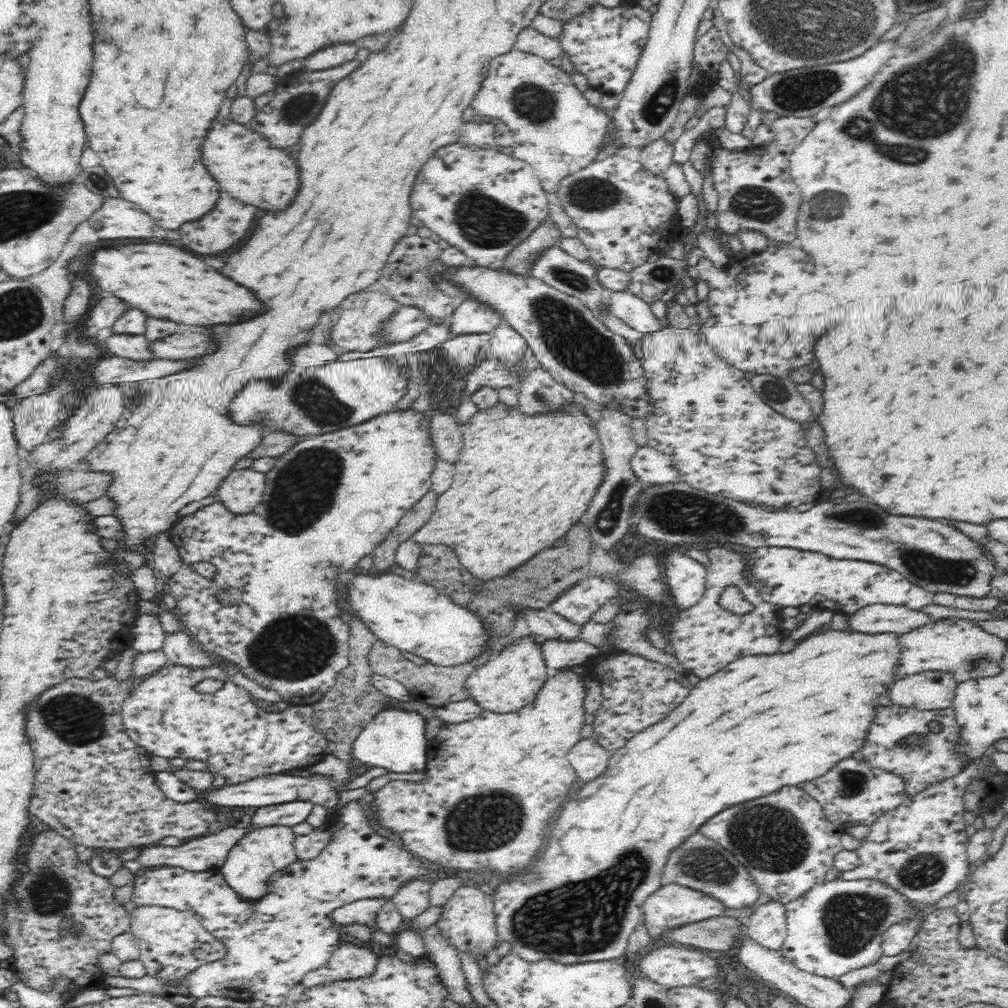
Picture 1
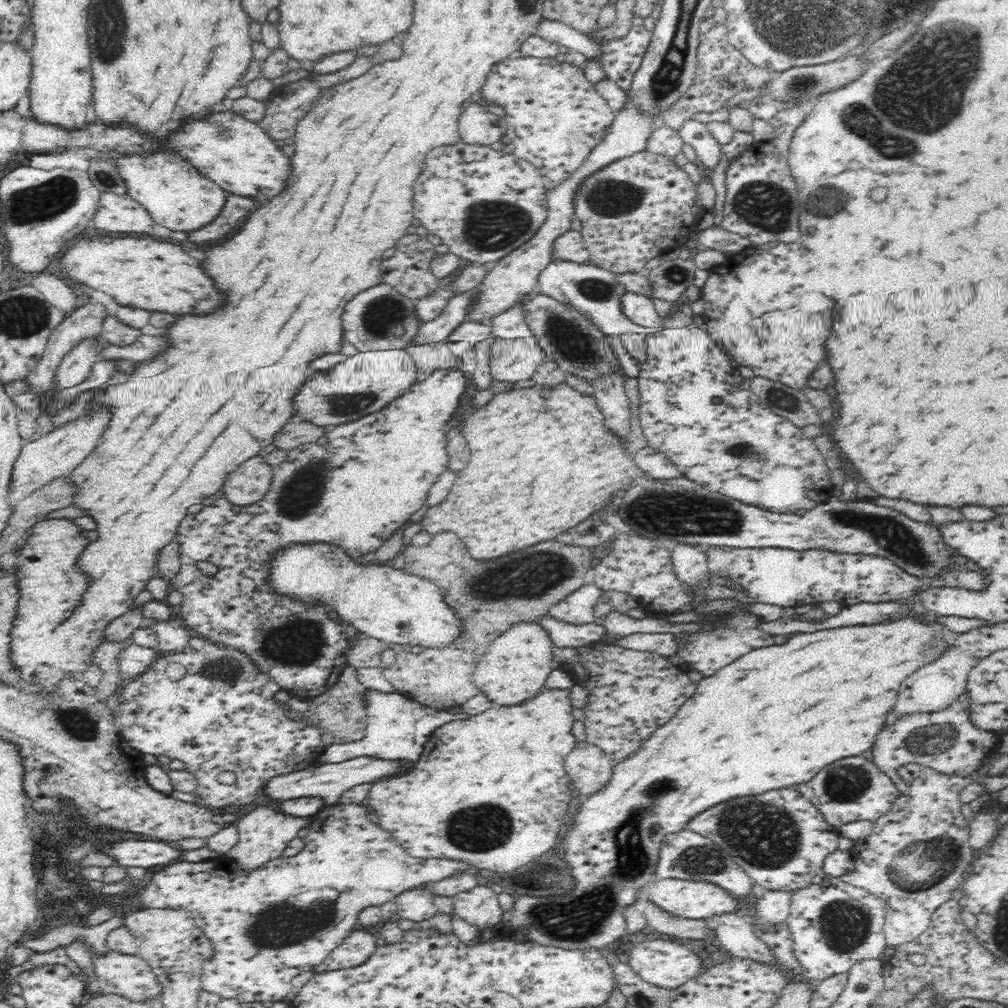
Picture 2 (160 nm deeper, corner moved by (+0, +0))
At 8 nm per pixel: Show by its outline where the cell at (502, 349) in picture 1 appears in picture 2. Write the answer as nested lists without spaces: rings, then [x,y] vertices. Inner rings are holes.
[[[520,302],[514,304],[512,308],[502,310],[501,314],[492,318],[491,322],[493,339],[512,340],[512,338],[526,338],[531,335],[526,313]]]

